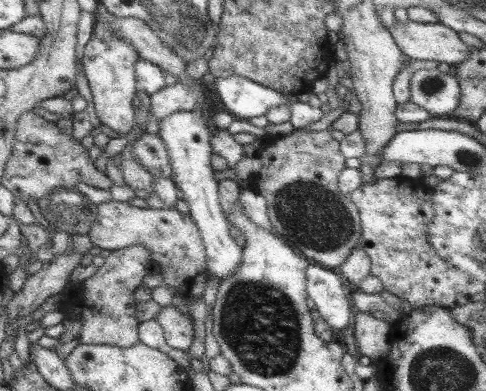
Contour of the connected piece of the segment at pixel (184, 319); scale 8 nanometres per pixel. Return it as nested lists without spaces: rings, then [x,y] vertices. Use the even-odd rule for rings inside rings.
[[[168,305],[161,308],[155,319],[163,328],[167,345],[179,351],[189,350],[195,337],[193,318],[189,313],[184,313],[178,306]]]

